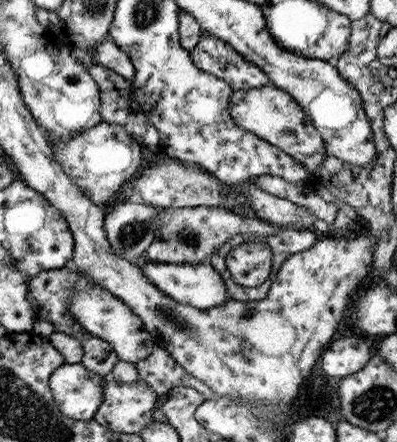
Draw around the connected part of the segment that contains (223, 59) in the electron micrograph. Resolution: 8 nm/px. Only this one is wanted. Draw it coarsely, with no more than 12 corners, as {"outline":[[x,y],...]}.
{"outline":[[207,31],[188,52],[232,91],[269,83],[259,67]]}

